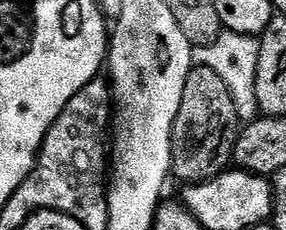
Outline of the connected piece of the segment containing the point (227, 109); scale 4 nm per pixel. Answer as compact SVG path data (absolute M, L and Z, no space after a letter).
M193 65L186 76L186 88L182 88L182 104L178 104L178 116L172 129L172 174L180 184L208 182L229 169L232 162L232 149L238 137L238 119L234 108L234 96L222 81L222 76L205 66Z

